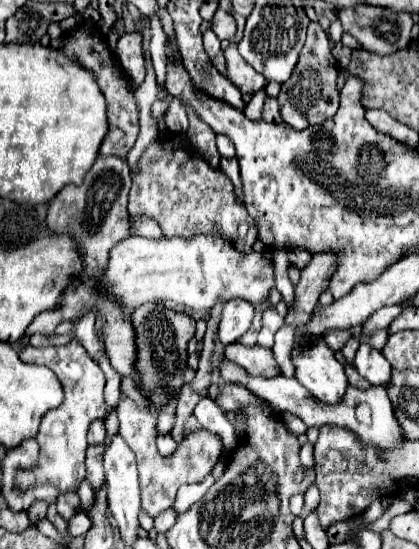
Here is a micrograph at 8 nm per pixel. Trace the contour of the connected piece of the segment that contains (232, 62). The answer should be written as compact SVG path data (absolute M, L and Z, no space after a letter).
M230 44L226 50L224 50L224 56L226 56L226 78L242 92L258 92L266 86L266 80L264 76L260 76L250 64L246 64L240 54L236 52L236 44Z

